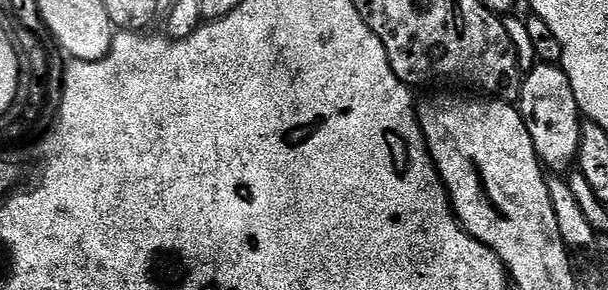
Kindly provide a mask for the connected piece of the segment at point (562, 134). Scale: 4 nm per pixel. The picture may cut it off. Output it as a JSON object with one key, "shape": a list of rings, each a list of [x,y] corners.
{"shape":[[[535,64],[522,81],[520,111],[543,165],[547,169],[554,168],[550,170],[569,169],[578,159],[583,117],[578,111],[576,94],[572,94],[572,82],[566,77],[566,71],[557,64]]]}

